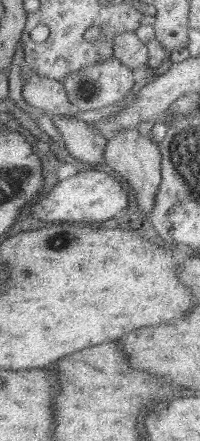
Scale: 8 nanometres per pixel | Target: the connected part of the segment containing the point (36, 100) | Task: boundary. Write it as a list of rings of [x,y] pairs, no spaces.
[[[24,75],[29,84],[22,86],[22,95],[27,103],[40,112],[49,115],[68,114],[71,101],[66,96],[63,82],[46,76]]]

